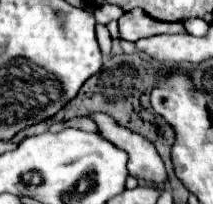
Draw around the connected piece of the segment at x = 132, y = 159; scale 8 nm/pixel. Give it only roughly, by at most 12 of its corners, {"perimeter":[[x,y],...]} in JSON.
{"perimeter":[[91,112],[101,136],[129,154],[129,176],[167,184],[151,140]]}

